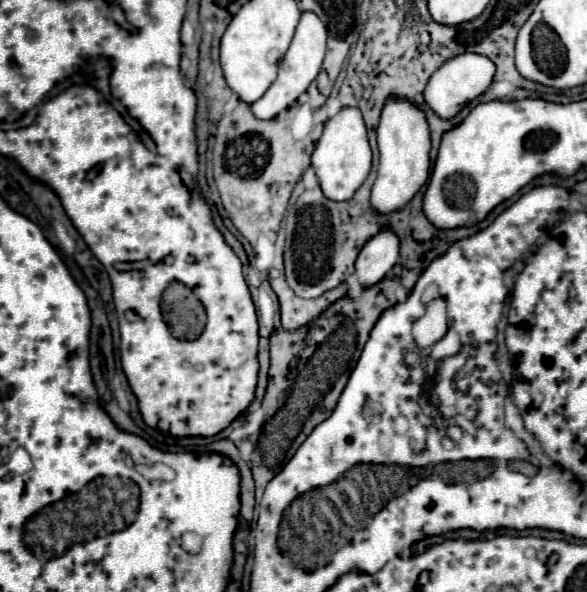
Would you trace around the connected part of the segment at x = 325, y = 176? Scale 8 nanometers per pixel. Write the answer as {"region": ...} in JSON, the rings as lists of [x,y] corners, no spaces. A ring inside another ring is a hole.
{"region":[[[343,107],[335,117],[327,119],[325,131],[315,145],[311,165],[319,177],[321,189],[331,201],[347,201],[365,181],[371,169],[371,147],[367,141],[367,129],[363,115],[355,107]]]}

